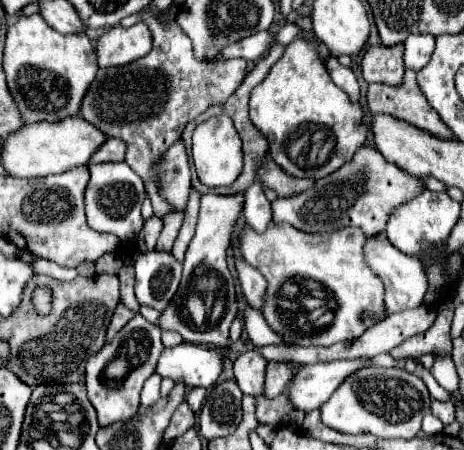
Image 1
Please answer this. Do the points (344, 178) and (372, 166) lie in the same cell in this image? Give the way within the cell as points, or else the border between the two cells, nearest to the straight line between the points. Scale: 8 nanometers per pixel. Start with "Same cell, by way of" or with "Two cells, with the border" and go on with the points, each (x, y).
Same cell, by way of (359, 177)

